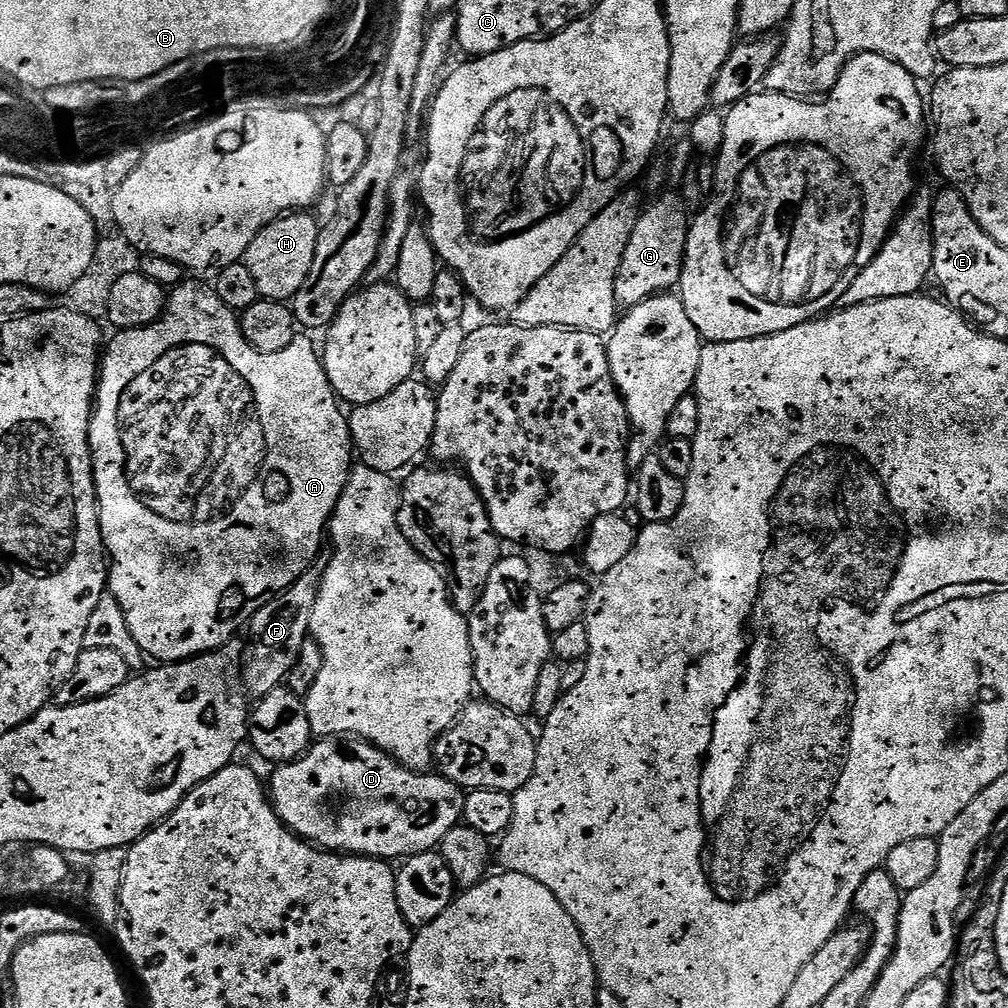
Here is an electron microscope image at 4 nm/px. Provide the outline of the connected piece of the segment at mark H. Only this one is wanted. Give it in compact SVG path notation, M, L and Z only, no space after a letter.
M293 210L270 222L250 242L242 260L247 264L250 274L254 274L254 282L258 282L258 290L265 300L291 301L292 297L302 290L302 282L310 274L310 266L314 266L314 250L318 246L318 234L321 225L304 210Z

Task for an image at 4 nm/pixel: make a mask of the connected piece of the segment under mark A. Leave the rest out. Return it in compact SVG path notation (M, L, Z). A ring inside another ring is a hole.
M191 278L185 279L183 282L175 285L171 289L170 295L174 297L174 310L178 316L172 316L170 314L164 314L159 320L155 320L152 324L143 324L141 328L126 328L115 333L116 337L107 341L106 347L102 352L102 363L100 365L100 379L97 383L96 390L108 390L108 404L106 404L106 396L96 396L94 401L94 411L92 413L92 425L90 426L90 434L88 435L88 441L92 447L92 473L96 475L96 502L100 506L100 529L102 530L102 538L104 539L104 546L106 549L106 555L110 561L110 575L108 577L108 588L110 594L115 597L118 603L122 606L122 610L126 614L126 622L130 626L130 634L134 638L134 642L138 642L141 652L144 653L145 657L154 659L156 662L175 662L177 660L190 660L194 656L203 656L205 652L214 652L216 649L223 646L223 644L229 643L233 639L232 636L240 627L247 625L251 621L252 615L258 611L263 604L269 600L272 596L277 596L282 590L289 588L296 579L300 577L311 564L317 563L318 557L316 556L320 552L320 543L325 543L326 529L329 527L334 510L338 506L338 498L342 498L342 490L346 490L346 482L350 478L354 467L354 445L352 442L352 431L348 425L348 416L346 415L345 409L342 407L342 401L337 396L336 391L332 388L330 378L326 374L324 369L324 362L321 353L311 344L310 341L304 340L304 338L298 338L290 346L286 346L286 350L278 350L277 352L260 352L254 348L249 340L244 337L242 330L240 329L240 317L235 311L232 310L210 310L210 286L207 283L199 284L196 280ZM172 318L182 318L186 324L182 330L172 330L172 332L156 332L164 326L164 320L172 320ZM170 346L174 346L174 352L180 352L180 356L184 354L186 360L174 360L174 370L176 372L188 372L186 376L178 376L178 380L170 382L170 388L168 390L162 390L162 394L148 394L142 392L140 388L136 390L136 376L142 378L140 372L144 372L146 368L150 368L158 356L162 358L164 354L168 354ZM138 360L138 368L134 366L134 372L126 372L126 368L130 368L134 362Z

